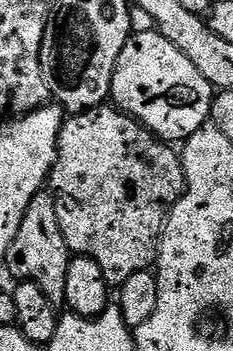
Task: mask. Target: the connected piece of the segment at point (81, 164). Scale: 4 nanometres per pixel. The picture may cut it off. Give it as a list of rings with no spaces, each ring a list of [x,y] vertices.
[[[103,105],[71,114],[62,124],[48,190],[56,205],[60,233],[64,233],[70,252],[96,261],[104,272],[104,281],[118,289],[132,277],[132,273],[149,271],[157,264],[162,228],[186,190],[186,178],[181,154],[171,144],[153,135],[134,116],[113,105]]]

